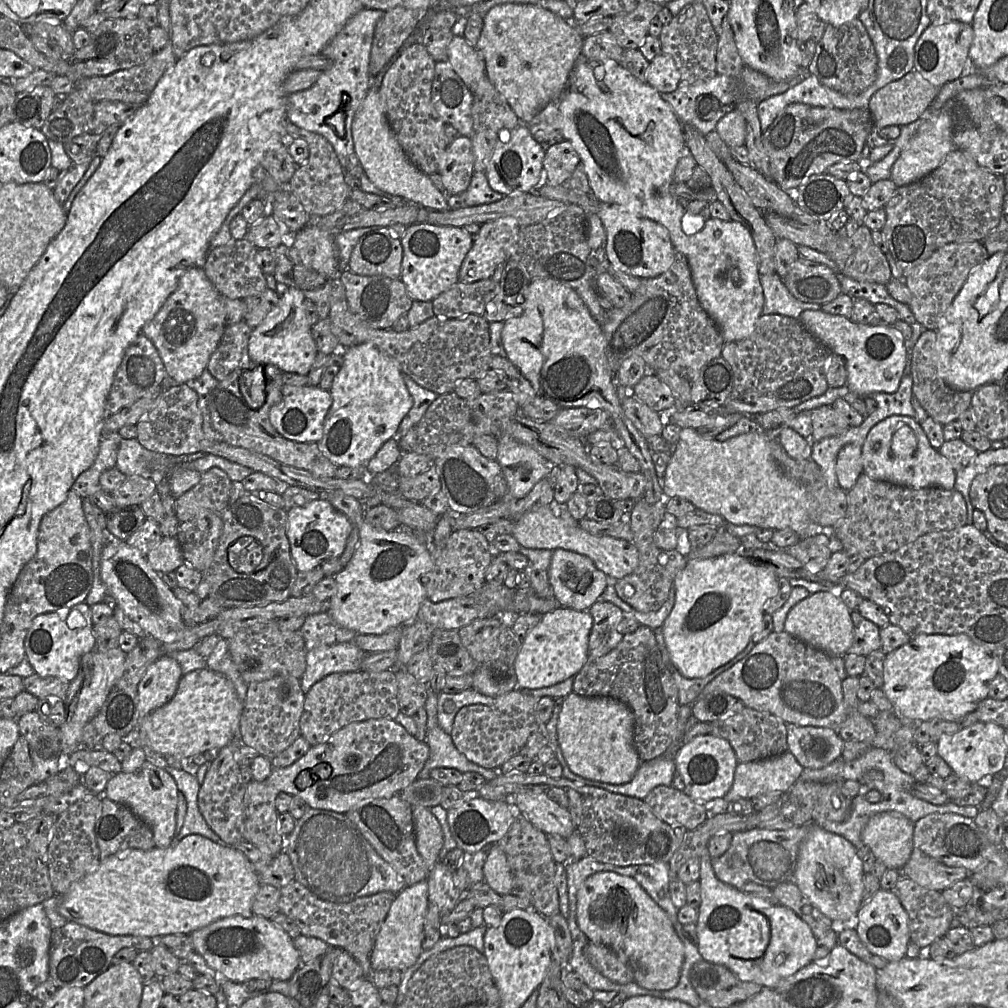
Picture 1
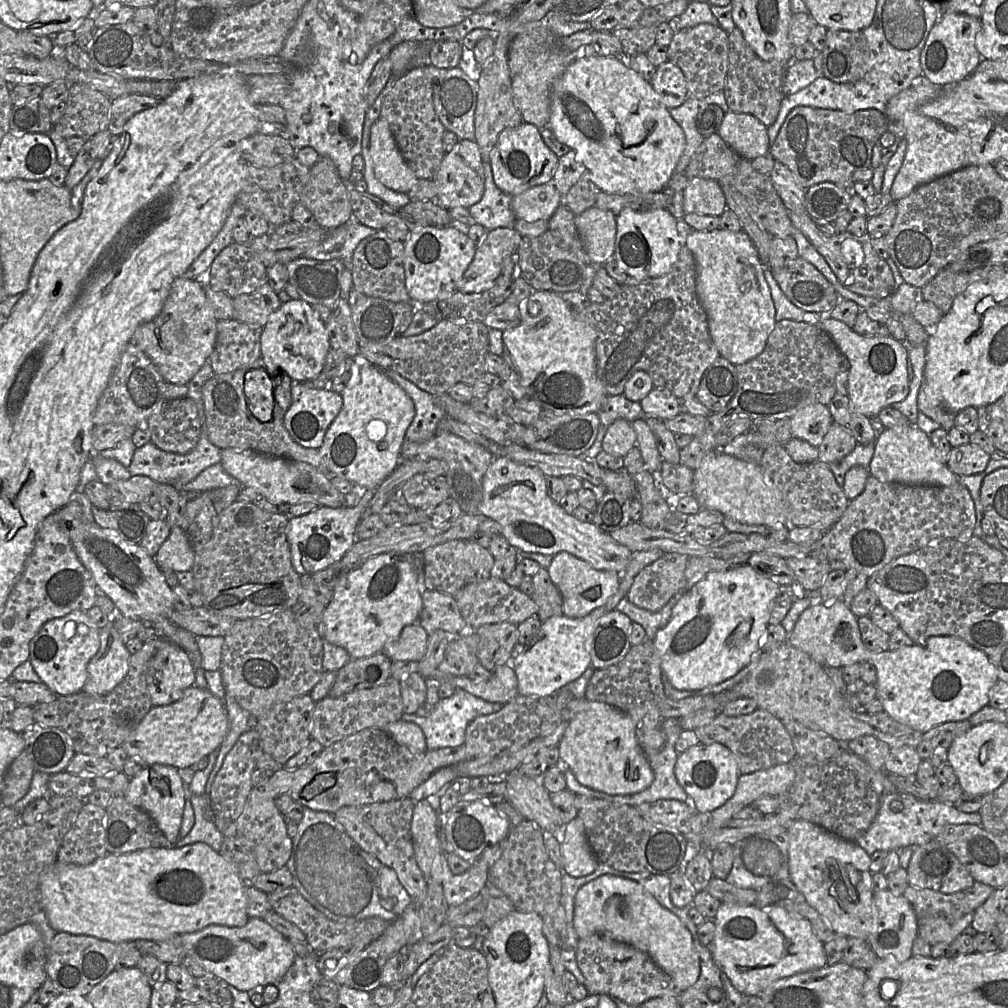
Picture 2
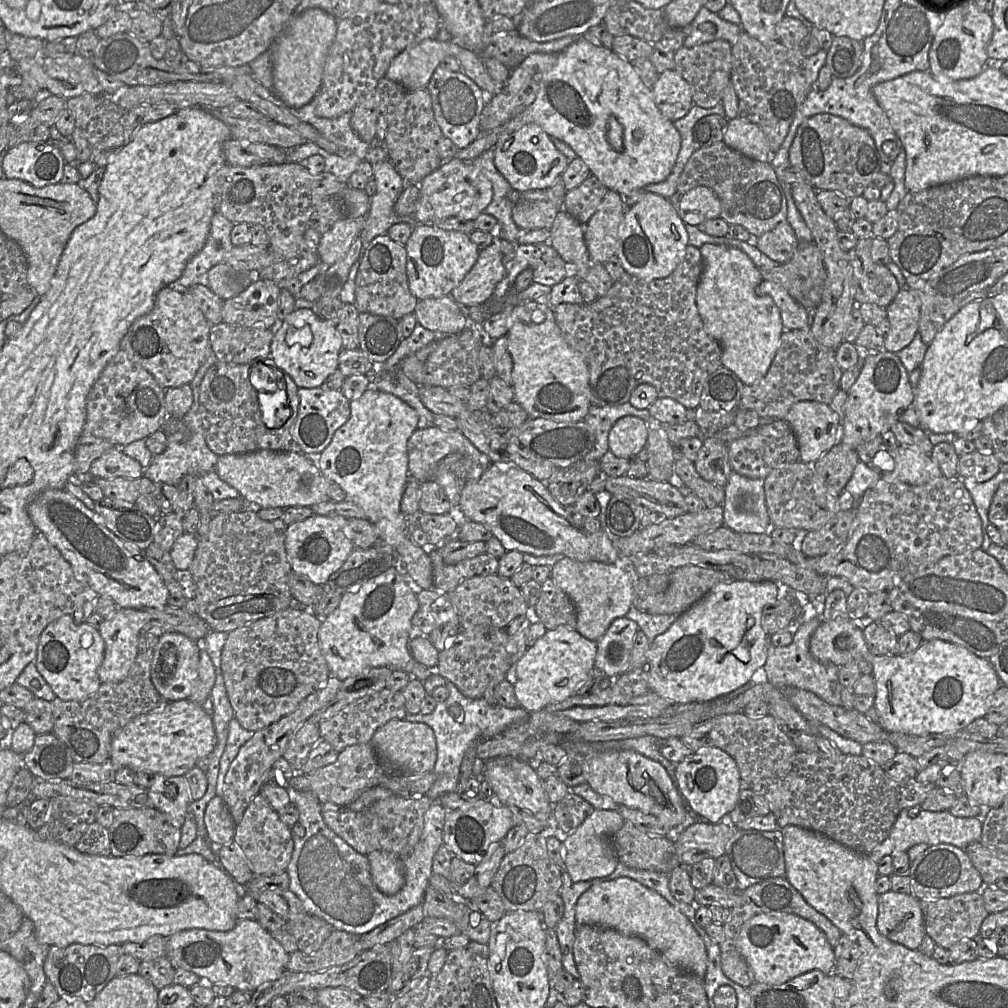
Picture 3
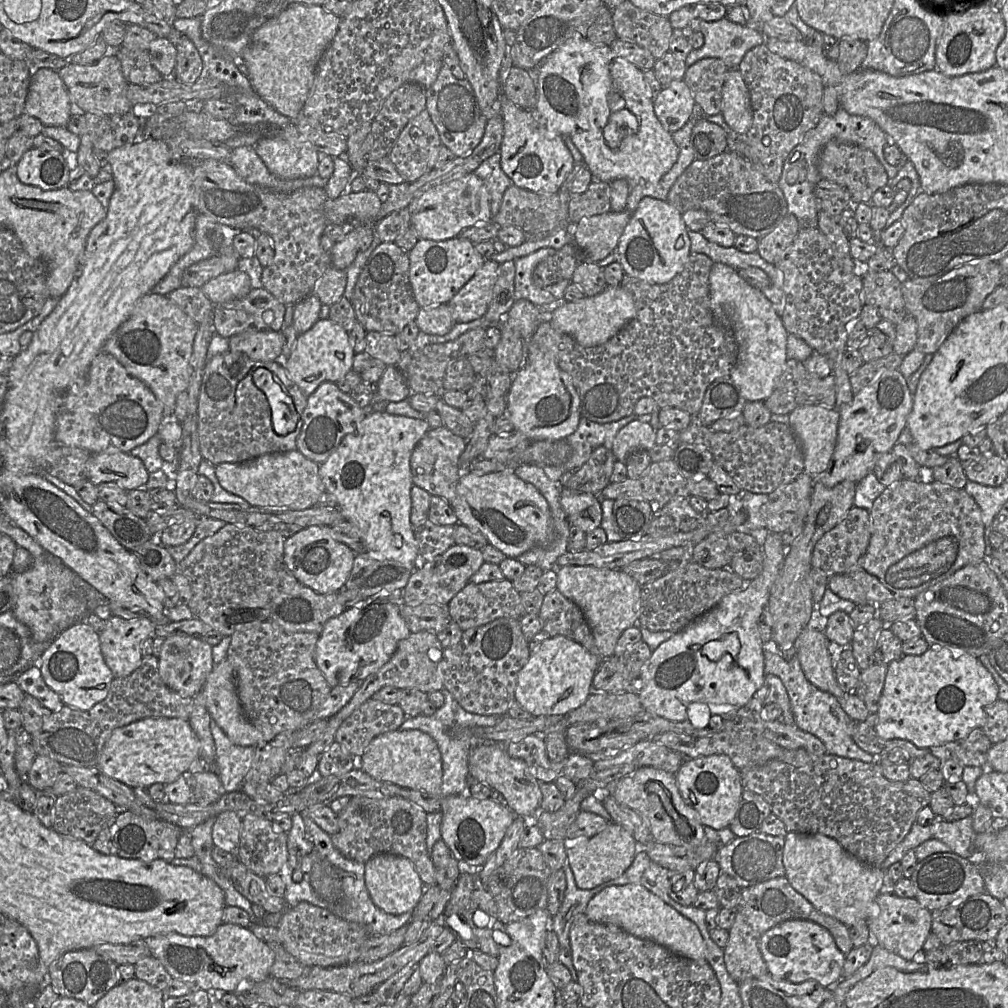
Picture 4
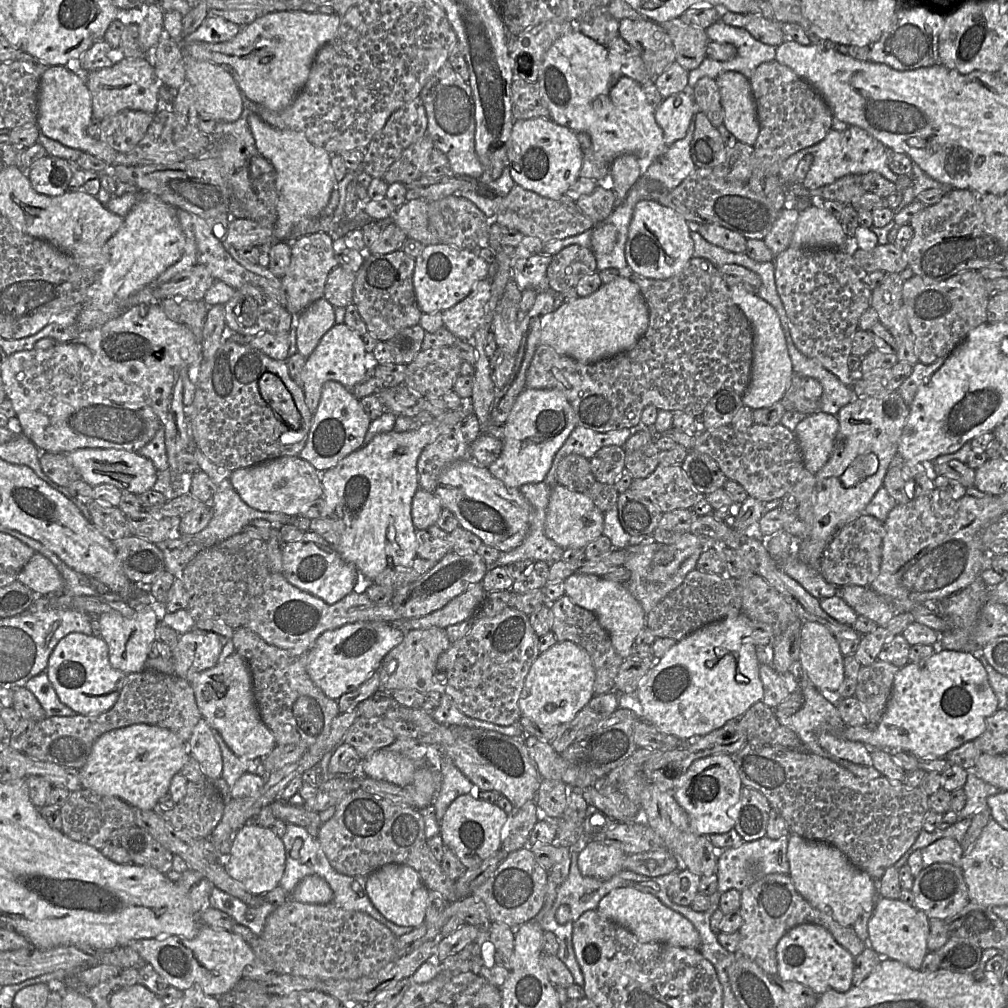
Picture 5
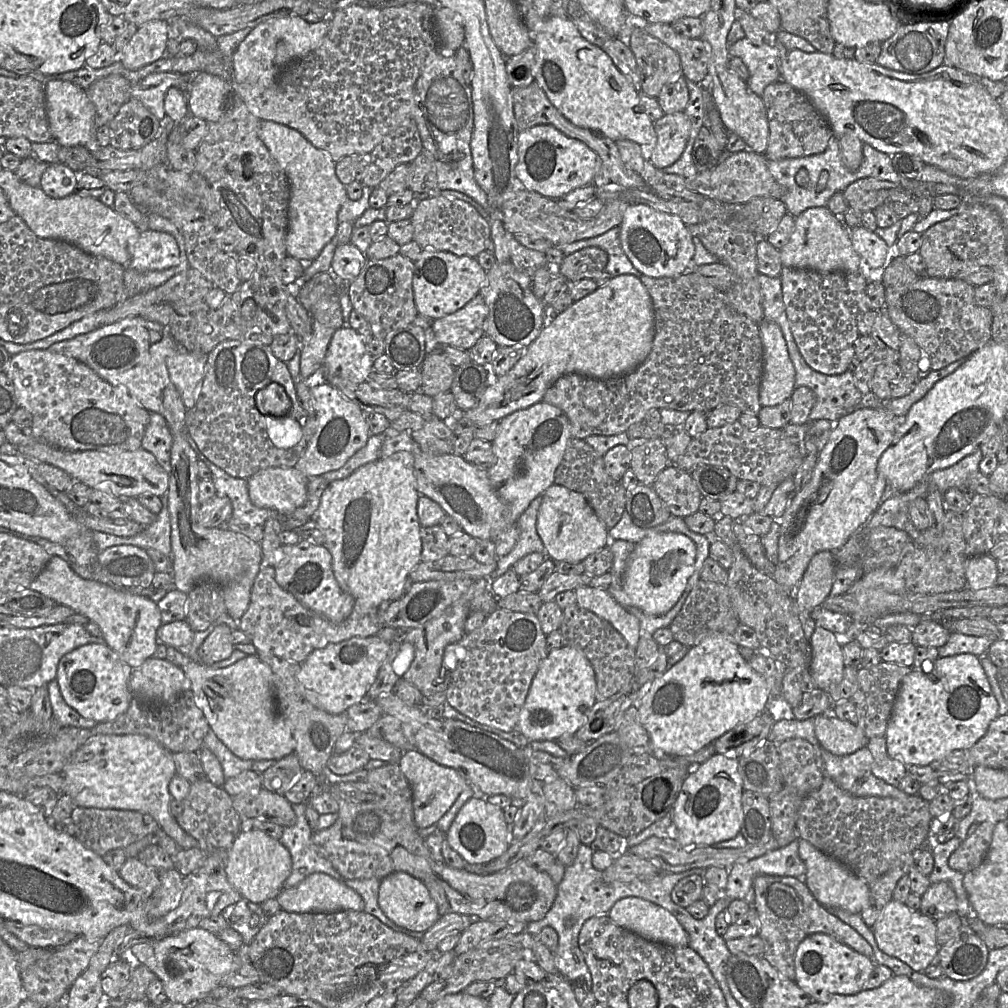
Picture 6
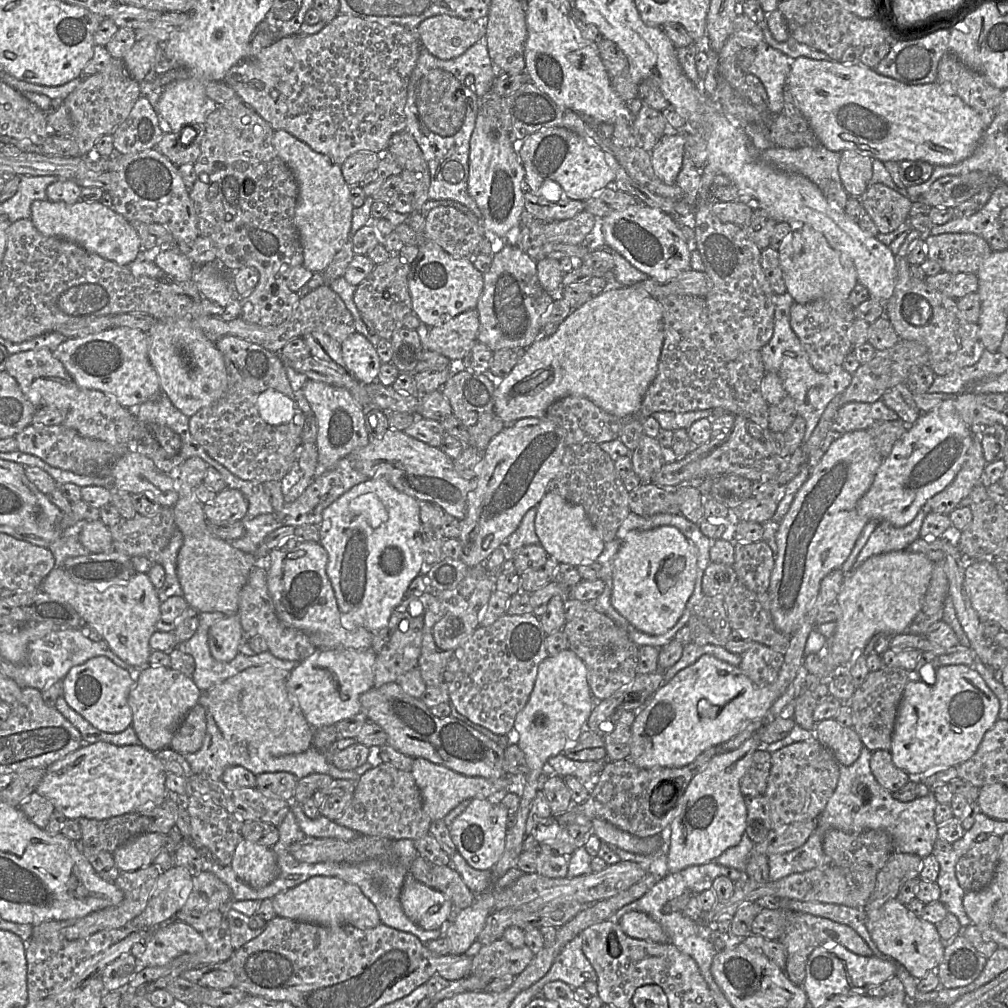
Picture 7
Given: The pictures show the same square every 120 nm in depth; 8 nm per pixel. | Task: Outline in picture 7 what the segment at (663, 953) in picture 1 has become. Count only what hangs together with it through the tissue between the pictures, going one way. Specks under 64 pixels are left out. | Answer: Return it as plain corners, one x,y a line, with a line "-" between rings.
627,912
620,918
619,924
622,930
632,938
656,943
669,942
668,934
662,926
644,912

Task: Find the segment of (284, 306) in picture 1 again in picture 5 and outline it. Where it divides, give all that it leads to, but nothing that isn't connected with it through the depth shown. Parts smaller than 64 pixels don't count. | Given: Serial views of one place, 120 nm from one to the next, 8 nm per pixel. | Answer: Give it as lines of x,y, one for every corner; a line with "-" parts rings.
345,323
335,324
324,334
315,350
306,358
302,370
302,389
310,412
312,414
316,412
325,382
333,380
346,388
353,388
369,369
373,369
373,365
367,361
362,337

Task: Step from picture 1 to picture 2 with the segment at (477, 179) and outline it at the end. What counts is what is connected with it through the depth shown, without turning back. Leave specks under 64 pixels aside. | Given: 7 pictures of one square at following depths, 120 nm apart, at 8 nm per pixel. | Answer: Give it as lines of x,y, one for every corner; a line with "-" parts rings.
490,161
483,163
485,189
479,202
468,208
475,222
485,229
514,228
516,217
511,210
512,196
500,190
494,182

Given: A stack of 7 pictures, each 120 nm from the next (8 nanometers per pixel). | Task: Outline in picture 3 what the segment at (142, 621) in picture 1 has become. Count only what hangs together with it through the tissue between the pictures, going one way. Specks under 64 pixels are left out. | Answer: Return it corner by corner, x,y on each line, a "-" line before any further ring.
48,489
28,506
28,514
37,529
71,564
78,580
87,582
100,596
112,599
118,609
164,608
168,589
162,577
148,561
145,551
123,541
110,531
102,518
64,489

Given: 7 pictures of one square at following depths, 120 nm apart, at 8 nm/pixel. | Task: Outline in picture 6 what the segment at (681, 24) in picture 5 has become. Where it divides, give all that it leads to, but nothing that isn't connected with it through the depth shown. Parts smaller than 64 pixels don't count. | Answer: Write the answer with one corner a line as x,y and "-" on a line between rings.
629,15
627,23
641,28
648,34
675,50
681,62
682,73
695,83
704,79
709,68
709,46
702,38
688,38
677,33
668,23
651,23
644,18

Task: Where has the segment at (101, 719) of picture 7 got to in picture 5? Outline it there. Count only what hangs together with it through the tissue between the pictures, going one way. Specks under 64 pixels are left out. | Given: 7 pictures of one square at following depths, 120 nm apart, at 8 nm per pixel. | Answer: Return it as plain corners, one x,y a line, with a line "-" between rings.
73,632
62,638
48,659
46,674
60,701
77,714
98,715
110,710
117,702
127,674
114,668
109,660
109,649
101,637

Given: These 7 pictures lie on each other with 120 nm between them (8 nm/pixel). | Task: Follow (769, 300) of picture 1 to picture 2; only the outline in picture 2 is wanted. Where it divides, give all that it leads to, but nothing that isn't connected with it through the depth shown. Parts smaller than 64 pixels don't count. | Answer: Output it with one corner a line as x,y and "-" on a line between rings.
765,269
764,278
770,288
771,297
776,310
776,322
793,320
811,325
819,325
824,317
829,317
829,312
808,312
795,306
781,290
774,279
771,269

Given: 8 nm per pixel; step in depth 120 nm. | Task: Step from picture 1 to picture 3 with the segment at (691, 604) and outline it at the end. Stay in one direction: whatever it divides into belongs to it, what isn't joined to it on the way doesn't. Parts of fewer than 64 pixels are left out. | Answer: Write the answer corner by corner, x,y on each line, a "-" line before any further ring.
735,580
715,585
650,644
644,663
650,690
671,704
683,705
714,701
747,684
765,665
769,636
762,628
762,613
766,606
777,601
778,594
777,584
769,580

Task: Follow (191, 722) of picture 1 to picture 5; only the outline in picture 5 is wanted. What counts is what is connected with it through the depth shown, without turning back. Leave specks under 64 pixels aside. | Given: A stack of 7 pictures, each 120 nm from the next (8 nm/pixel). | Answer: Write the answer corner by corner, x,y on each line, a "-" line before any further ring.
149,724
114,729
94,742
86,764
80,769
82,786
100,795
117,797
132,808
153,810
169,792
173,776
180,773
188,755
188,743
168,729

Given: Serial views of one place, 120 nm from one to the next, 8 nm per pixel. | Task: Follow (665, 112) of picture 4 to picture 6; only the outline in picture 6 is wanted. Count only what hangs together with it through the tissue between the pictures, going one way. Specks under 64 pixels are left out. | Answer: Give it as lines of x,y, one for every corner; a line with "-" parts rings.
684,112
664,114
655,122
656,144
650,162
664,168
676,162
687,143
691,124

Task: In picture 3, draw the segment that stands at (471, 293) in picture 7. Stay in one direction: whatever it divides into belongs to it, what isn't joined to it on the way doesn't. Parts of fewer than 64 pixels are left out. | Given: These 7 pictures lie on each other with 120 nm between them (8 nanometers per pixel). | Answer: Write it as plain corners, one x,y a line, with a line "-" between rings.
418,223
413,226
405,248
409,289
418,300
451,296
475,265
480,252
468,234

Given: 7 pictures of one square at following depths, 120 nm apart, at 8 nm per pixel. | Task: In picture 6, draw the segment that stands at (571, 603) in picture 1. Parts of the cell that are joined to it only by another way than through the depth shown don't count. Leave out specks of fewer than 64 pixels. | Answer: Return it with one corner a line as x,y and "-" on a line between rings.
580,586
575,590
576,604
608,621
627,641
636,648
640,639
640,622
636,616
621,606
607,589

